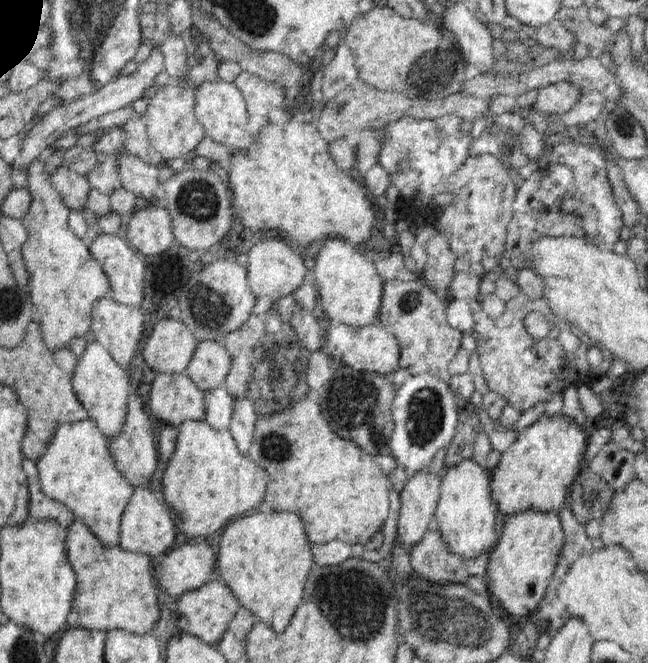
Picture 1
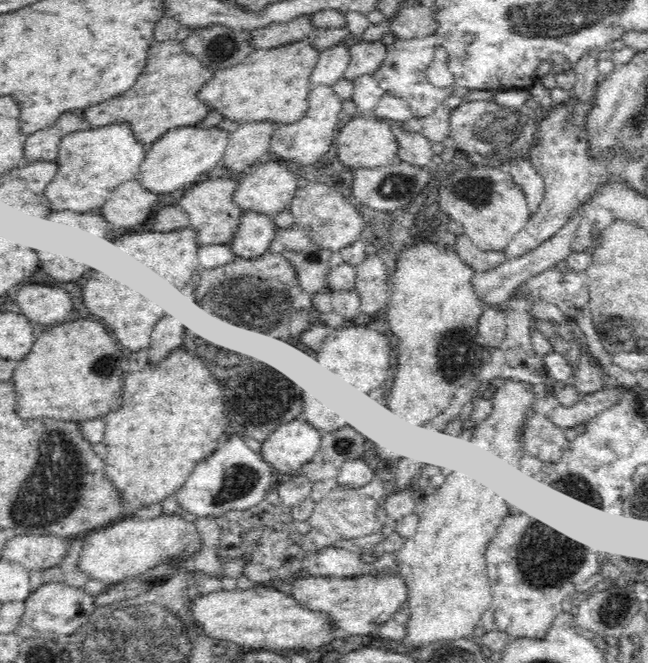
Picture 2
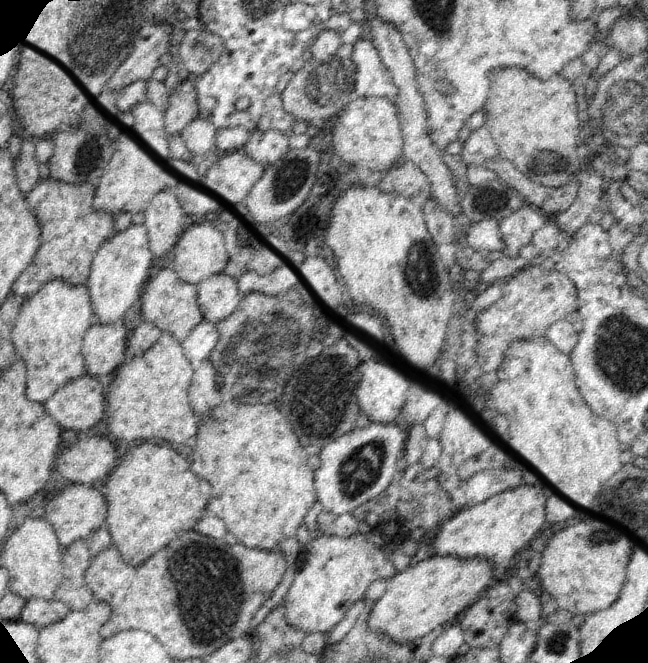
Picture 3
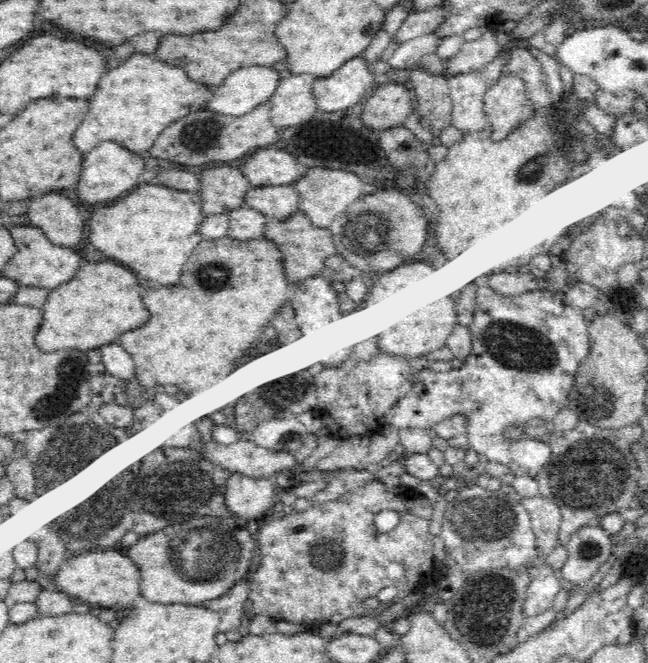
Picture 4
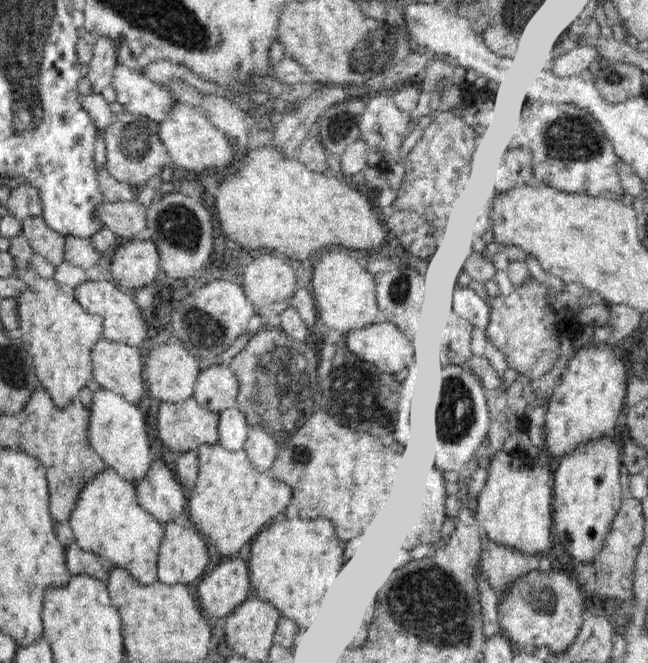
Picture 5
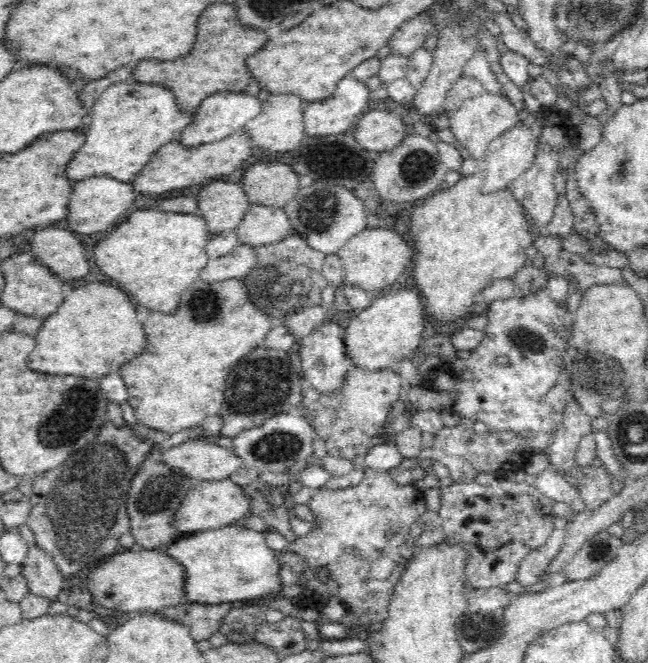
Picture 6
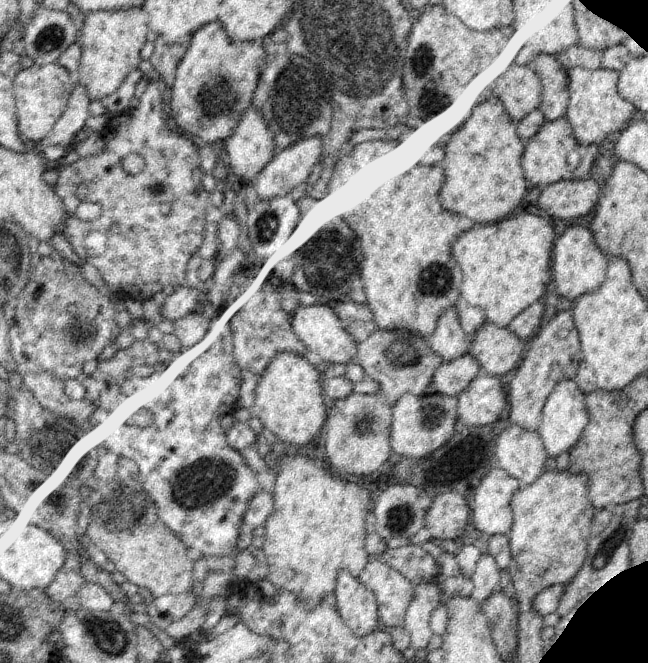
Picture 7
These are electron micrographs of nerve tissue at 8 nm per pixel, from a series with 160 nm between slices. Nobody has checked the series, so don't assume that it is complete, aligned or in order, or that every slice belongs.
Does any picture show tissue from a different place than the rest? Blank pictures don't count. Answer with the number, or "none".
none

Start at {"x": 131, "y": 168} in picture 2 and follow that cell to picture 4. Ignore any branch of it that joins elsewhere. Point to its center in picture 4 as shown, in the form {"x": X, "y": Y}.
{"x": 134, "y": 105}

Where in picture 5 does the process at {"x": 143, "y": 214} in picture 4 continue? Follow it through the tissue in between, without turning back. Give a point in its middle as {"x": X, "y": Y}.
{"x": 234, "y": 503}

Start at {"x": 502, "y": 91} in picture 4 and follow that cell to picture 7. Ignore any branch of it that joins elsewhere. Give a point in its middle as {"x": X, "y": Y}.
{"x": 355, "y": 605}

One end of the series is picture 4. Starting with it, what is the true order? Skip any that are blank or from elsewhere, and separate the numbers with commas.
4, 7, 6, 1, 5, 3, 2

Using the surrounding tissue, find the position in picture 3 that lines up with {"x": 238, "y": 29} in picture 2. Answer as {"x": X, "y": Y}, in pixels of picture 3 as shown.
{"x": 81, "y": 154}

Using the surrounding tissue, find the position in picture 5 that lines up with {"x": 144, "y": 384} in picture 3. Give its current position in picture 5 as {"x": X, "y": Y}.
{"x": 225, "y": 501}

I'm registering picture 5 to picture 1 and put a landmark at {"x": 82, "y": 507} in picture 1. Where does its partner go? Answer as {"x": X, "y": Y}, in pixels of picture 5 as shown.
{"x": 107, "y": 543}

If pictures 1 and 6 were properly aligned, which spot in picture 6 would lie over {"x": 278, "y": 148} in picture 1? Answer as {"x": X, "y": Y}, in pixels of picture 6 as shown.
{"x": 488, "y": 237}

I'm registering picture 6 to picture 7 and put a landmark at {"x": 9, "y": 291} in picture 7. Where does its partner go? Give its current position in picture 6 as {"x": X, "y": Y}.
{"x": 499, "y": 580}

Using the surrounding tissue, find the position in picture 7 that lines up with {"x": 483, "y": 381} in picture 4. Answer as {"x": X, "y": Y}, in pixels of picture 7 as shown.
{"x": 207, "y": 428}

